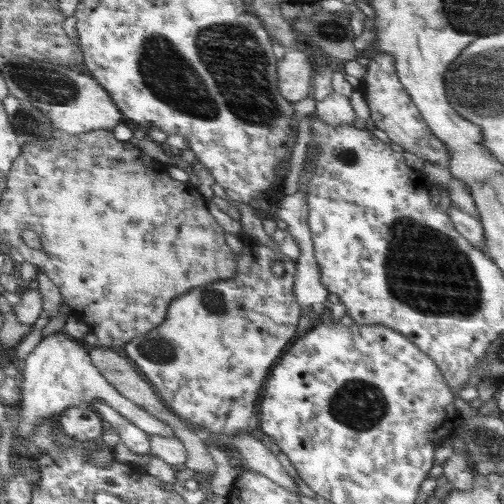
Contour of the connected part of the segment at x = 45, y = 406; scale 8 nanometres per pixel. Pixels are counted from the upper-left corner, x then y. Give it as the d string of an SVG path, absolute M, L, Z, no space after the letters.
M62 331L43 337L39 344L25 358L24 378L21 381L21 395L19 408L19 420L13 426L13 444L10 460L13 467L18 468L29 482L37 484L40 481L40 468L36 464L37 452L33 448L34 428L48 416L59 415L66 408L80 404L94 404L96 397L104 399L104 403L112 406L118 413L126 417L134 426L137 426L148 435L161 437L174 437L172 428L162 420L154 418L152 414L144 412L140 406L136 406L132 400L124 398L114 388L102 373L90 362L86 348L82 348L78 342L72 342L66 338Z

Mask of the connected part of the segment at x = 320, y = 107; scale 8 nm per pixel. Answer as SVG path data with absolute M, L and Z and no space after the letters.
M333 91L324 100L317 102L314 115L318 119L330 123L330 125L358 125L360 121L354 113L354 110L352 110L350 102L351 98L348 96Z

